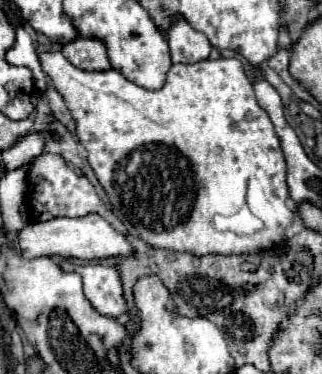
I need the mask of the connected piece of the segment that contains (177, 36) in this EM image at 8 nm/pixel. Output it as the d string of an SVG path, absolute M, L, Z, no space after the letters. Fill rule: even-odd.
M179 19L167 35L173 63L199 63L209 59L211 43L199 31L195 31L187 21Z

